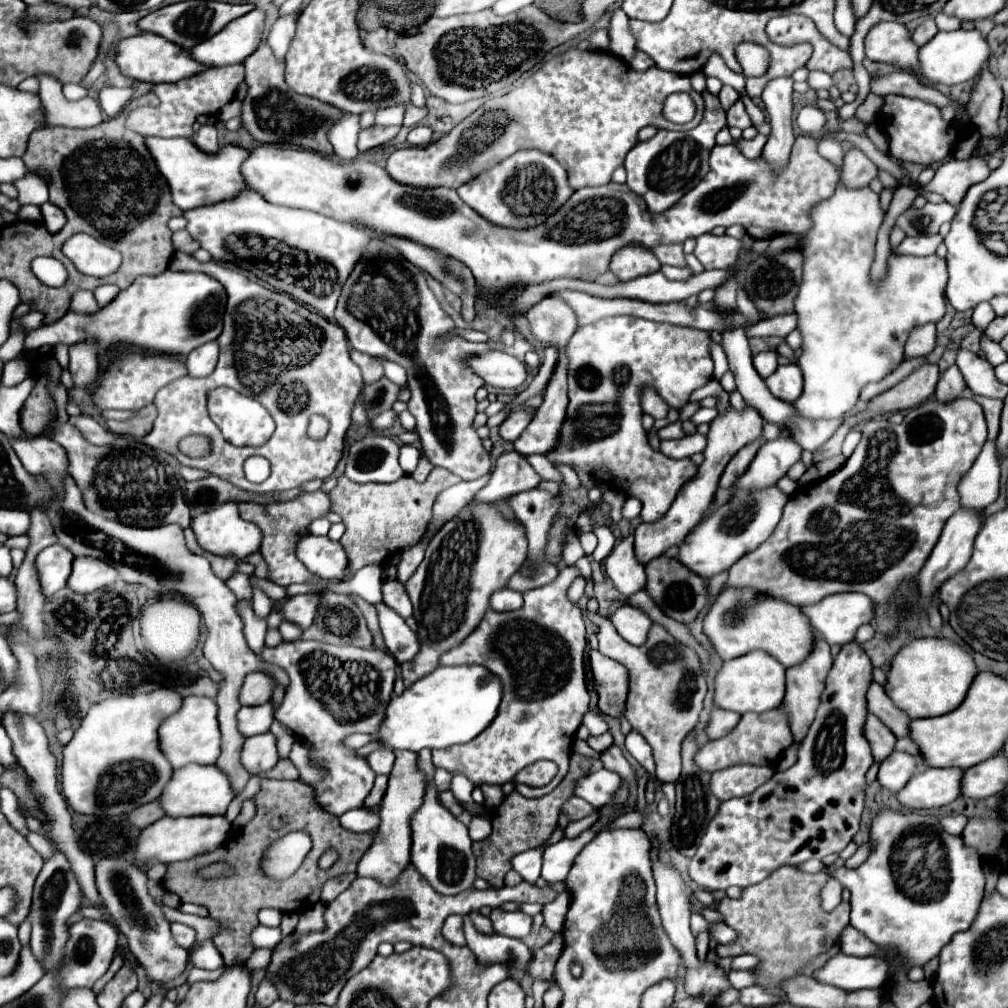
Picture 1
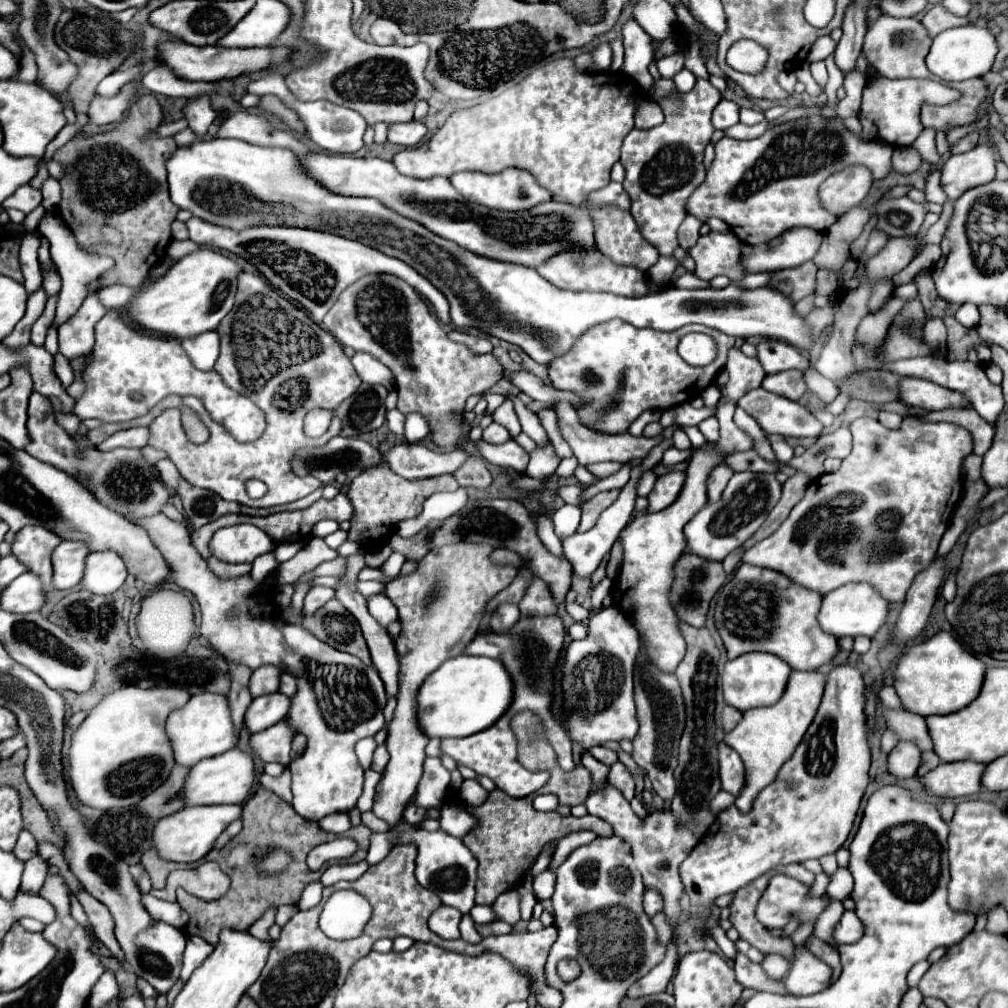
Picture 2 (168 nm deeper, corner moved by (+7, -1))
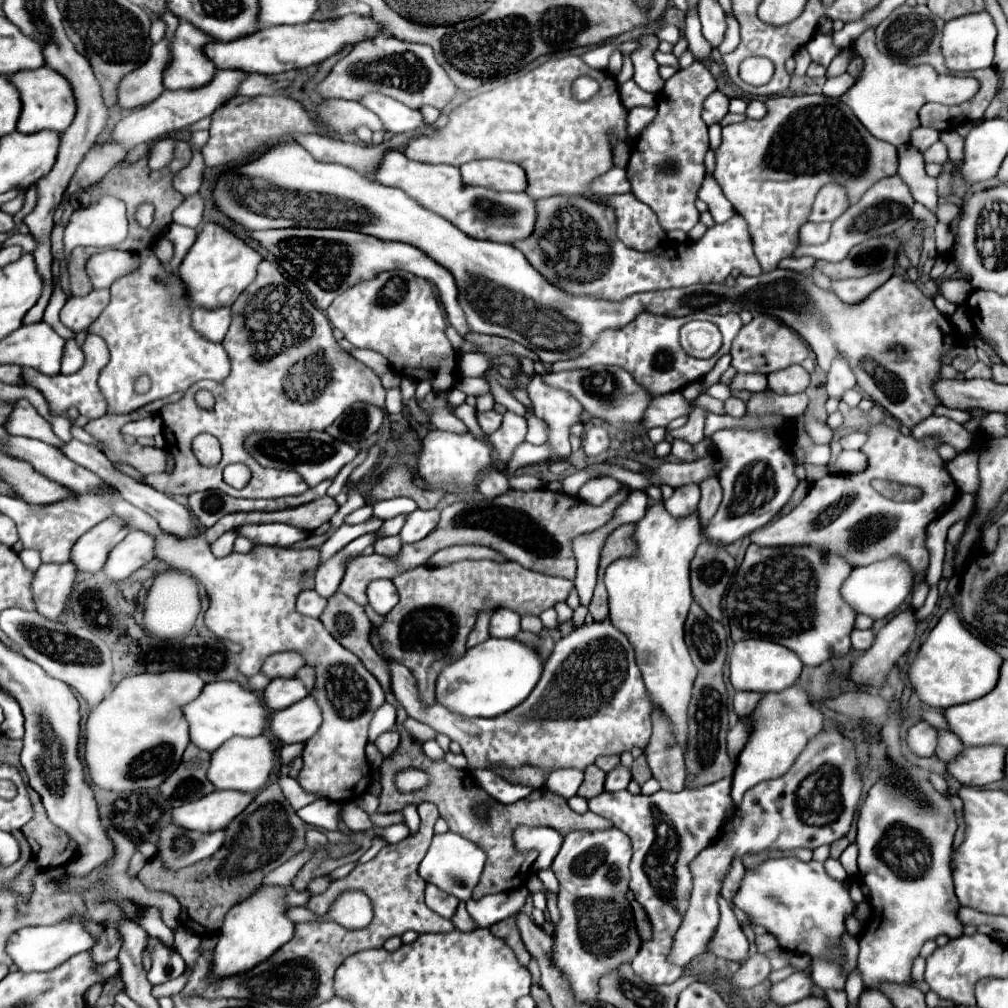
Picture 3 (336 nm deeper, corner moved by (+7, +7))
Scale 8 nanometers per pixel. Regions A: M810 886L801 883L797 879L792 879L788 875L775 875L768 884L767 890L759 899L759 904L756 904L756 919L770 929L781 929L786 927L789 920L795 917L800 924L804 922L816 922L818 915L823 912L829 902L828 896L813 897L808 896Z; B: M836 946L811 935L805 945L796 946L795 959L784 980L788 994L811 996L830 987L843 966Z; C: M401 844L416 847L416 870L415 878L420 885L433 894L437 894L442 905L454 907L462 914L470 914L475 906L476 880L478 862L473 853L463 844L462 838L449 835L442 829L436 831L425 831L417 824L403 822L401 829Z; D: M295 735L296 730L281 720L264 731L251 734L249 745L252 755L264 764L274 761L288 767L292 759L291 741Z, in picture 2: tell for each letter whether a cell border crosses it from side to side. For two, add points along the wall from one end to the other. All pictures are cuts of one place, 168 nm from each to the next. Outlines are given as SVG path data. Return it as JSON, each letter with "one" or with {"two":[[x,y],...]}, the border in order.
{"A":"one","B":{"two":[[803,945],[832,969],[830,976],[831,984]]},"C":"one","D":"one"}

